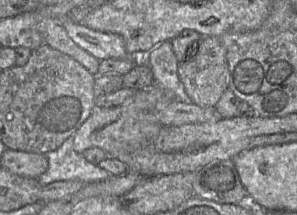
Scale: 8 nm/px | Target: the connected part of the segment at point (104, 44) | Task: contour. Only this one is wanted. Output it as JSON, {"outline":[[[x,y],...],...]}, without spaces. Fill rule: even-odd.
{"outline":[[[68,16],[59,20],[59,24],[80,48],[99,61],[124,58],[136,60],[136,57],[126,52],[125,42],[118,34],[92,30],[81,23],[74,23]]]}

